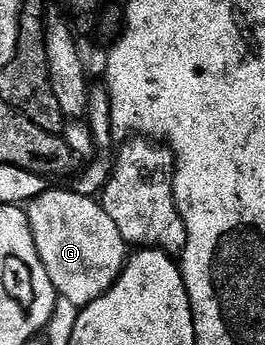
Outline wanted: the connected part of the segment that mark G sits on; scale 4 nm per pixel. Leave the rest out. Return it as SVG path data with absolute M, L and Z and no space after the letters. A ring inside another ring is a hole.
M50 187L29 203L28 212L36 249L59 298L81 307L100 299L118 282L128 260L128 246L101 203L66 189Z

